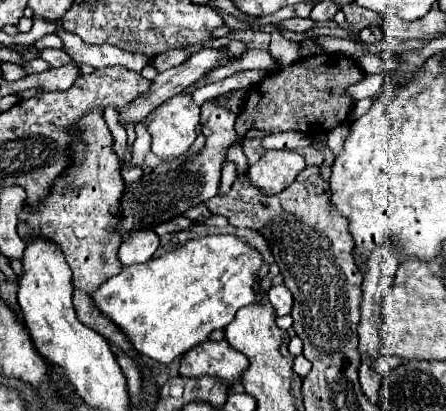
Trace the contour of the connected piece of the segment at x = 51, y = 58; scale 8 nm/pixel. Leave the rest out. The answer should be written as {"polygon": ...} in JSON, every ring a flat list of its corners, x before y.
{"polygon":[[47,48,39,51,41,59,48,62,51,68,58,68,67,64,70,60,69,56,60,49]]}

